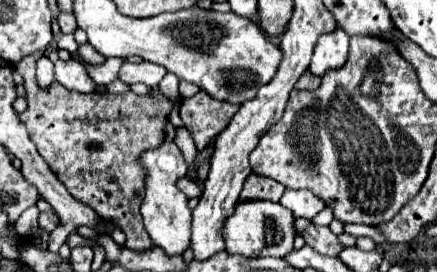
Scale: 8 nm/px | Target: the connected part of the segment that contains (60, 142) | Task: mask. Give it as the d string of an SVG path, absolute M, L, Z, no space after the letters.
M36 52L16 64L28 92L28 110L20 114L20 120L28 128L30 140L76 200L94 208L100 218L116 224L126 234L128 248L134 252L146 252L154 244L140 214L144 198L144 166L140 164L140 156L164 142L164 126L174 108L172 100L156 86L152 88L152 94L146 96L134 92L80 94L66 90L58 82L48 90L40 90L34 66L42 54L44 52Z

